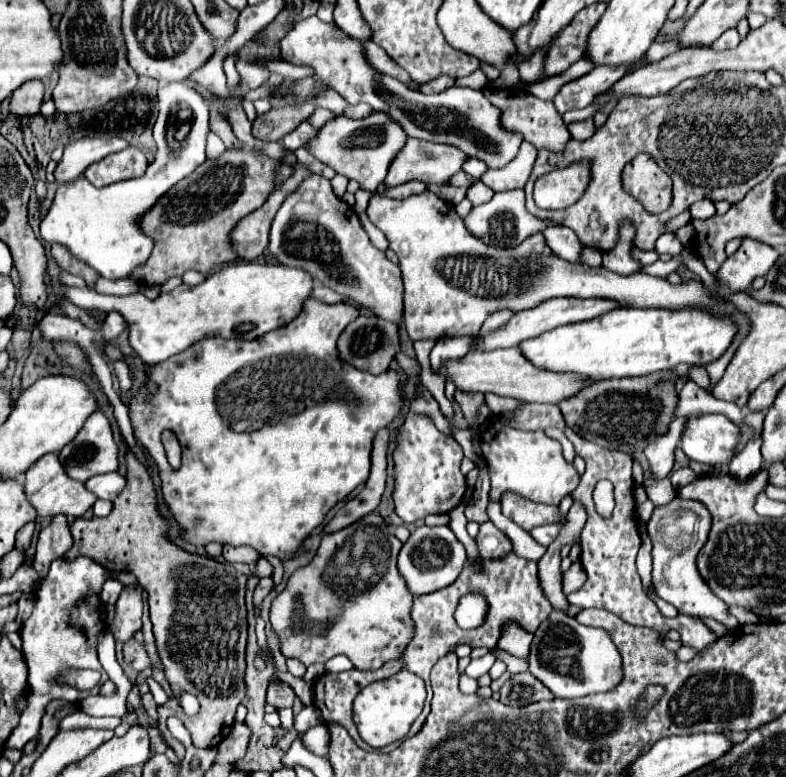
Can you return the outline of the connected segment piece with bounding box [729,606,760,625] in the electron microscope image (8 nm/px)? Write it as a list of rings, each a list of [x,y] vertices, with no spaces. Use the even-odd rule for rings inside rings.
[[[732,606],[729,607],[729,612],[739,620],[741,625],[753,624],[760,621],[759,617],[753,612],[746,610],[742,607]]]

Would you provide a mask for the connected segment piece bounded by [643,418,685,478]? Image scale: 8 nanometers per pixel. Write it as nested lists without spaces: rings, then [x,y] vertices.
[[[675,418],[671,424],[669,424],[669,430],[661,436],[657,436],[655,442],[651,442],[647,448],[645,448],[645,456],[647,460],[651,460],[651,470],[657,478],[663,478],[663,476],[669,476],[671,468],[673,468],[673,462],[675,462],[675,448],[679,444],[679,438],[681,438],[681,432],[683,432],[683,424],[685,424],[685,418]]]

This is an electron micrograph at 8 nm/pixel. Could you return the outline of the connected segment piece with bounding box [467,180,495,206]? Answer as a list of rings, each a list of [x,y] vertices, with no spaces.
[[[475,182],[471,188],[469,188],[469,192],[467,192],[467,198],[473,202],[473,206],[479,206],[479,204],[483,204],[483,202],[487,202],[491,196],[493,196],[495,192],[491,190],[491,188],[487,188],[483,182]]]

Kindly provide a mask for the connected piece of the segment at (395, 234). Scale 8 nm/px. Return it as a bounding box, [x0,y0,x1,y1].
[367,190,725,340]

